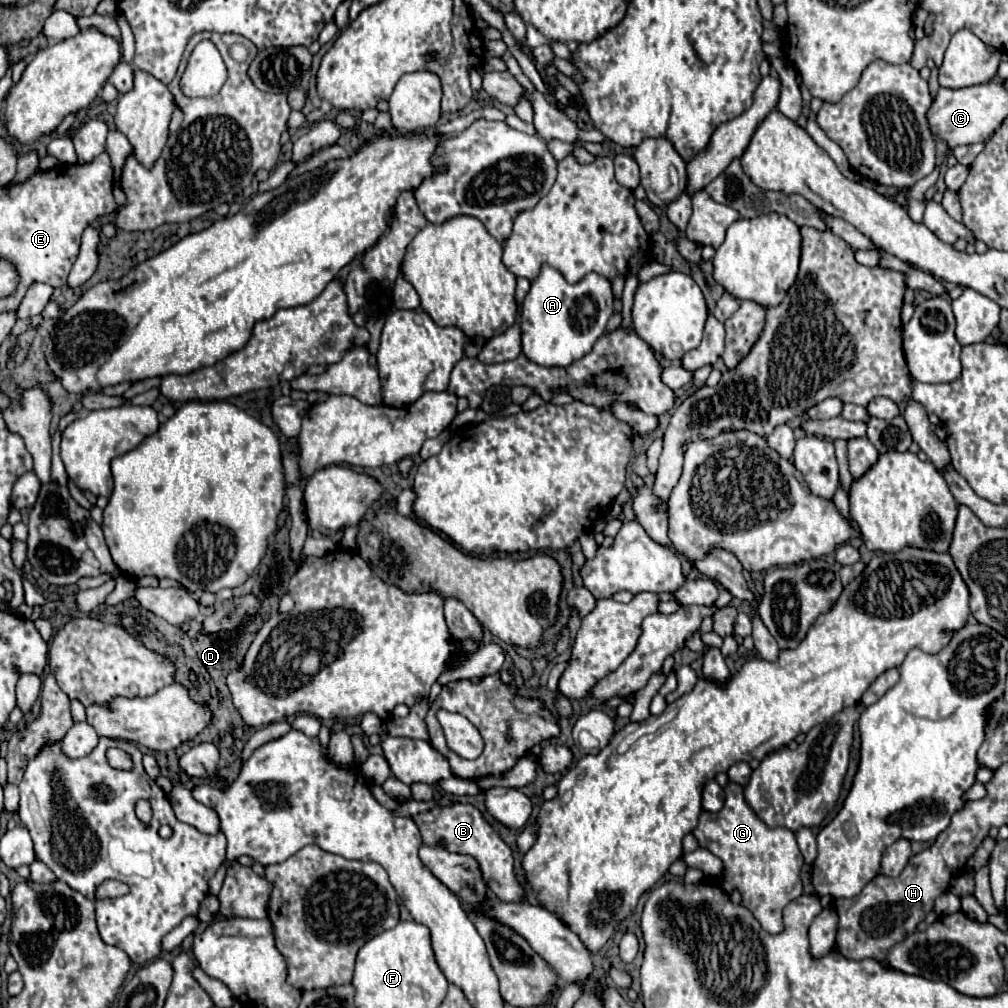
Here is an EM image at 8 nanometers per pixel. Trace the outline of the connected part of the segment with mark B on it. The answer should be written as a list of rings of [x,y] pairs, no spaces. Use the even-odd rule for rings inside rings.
[[[452,802],[450,806],[436,806],[432,810],[420,812],[412,816],[416,822],[422,844],[426,846],[446,846],[446,850],[458,852],[458,854],[468,854],[476,858],[482,878],[486,880],[490,892],[494,892],[500,900],[504,902],[520,902],[524,898],[524,890],[518,884],[514,876],[514,860],[512,860],[512,850],[502,842],[498,832],[482,818],[480,810],[474,808],[472,804],[466,802]]]

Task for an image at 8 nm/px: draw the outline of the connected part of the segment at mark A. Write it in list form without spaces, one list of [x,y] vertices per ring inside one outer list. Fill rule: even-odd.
[[[542,266],[522,302],[522,354],[540,366],[570,366],[588,354],[596,340],[606,332],[606,324],[614,314],[612,302],[612,288],[604,276],[592,272],[580,282],[568,284],[558,270]]]

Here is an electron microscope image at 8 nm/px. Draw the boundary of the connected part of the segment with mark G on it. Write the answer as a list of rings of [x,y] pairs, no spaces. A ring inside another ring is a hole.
[[[736,782],[724,786],[724,806],[720,812],[702,812],[698,826],[692,830],[702,848],[710,850],[724,862],[720,886],[730,894],[734,888],[742,894],[742,904],[760,920],[762,928],[778,934],[782,924],[782,910],[788,902],[802,894],[800,868],[804,858],[798,850],[794,832],[788,828],[768,828],[744,800],[744,788]]]

